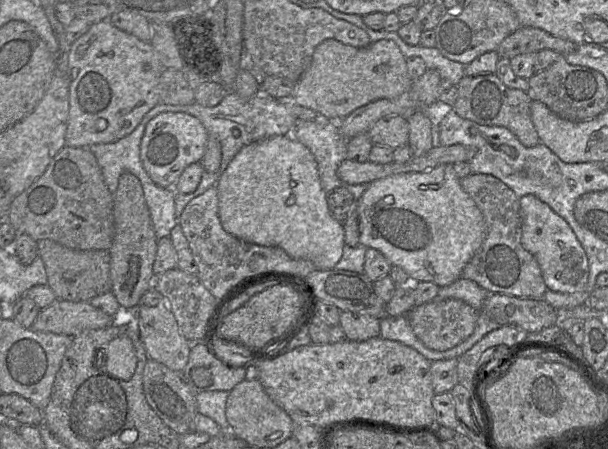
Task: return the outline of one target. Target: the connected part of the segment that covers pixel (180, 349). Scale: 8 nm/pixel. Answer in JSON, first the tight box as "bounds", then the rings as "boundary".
{"bounds":[130,286,191,371],"boundary":[[[151,286],[141,296],[138,304],[130,310],[134,311],[140,339],[145,347],[148,359],[160,362],[172,371],[183,371],[188,362],[191,343],[181,334],[166,298]]]}

